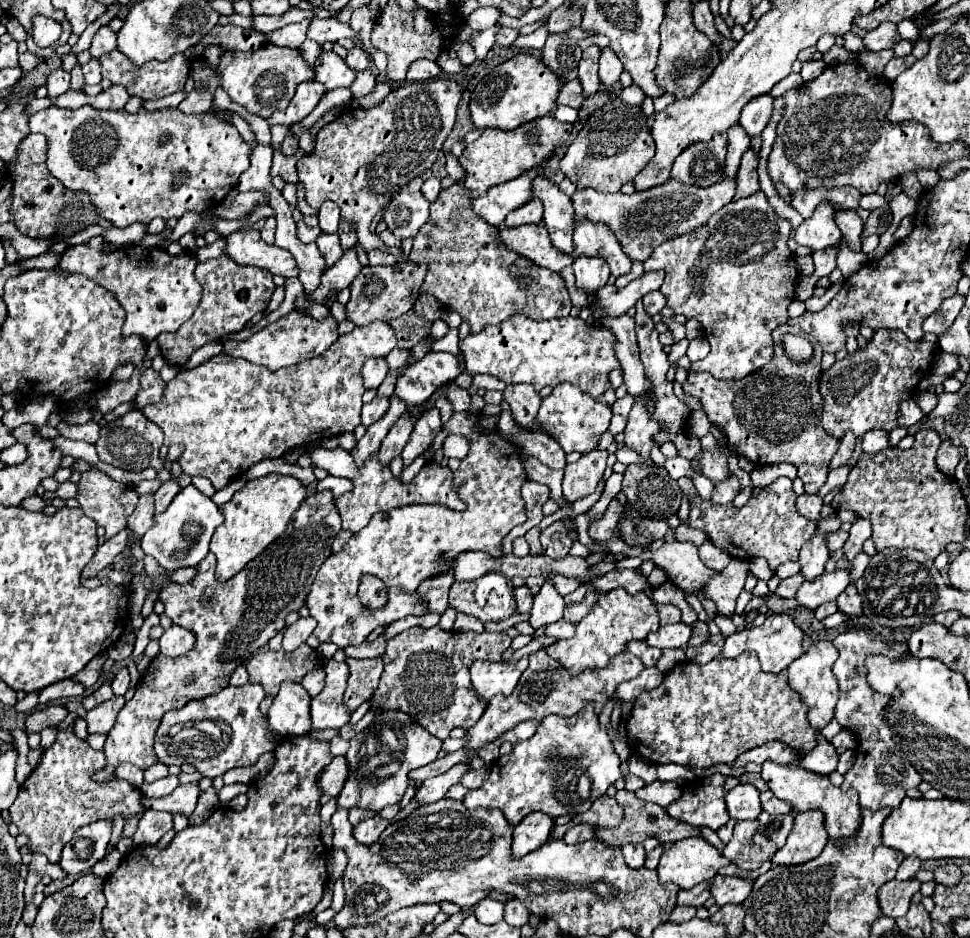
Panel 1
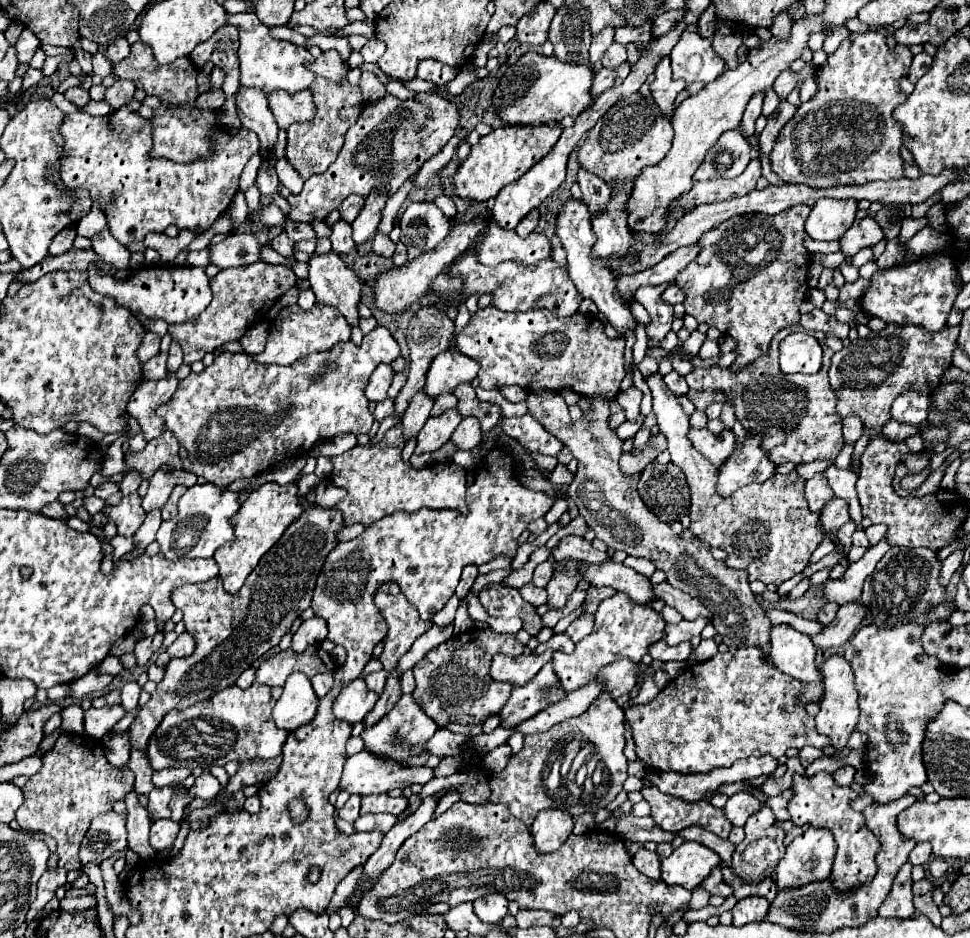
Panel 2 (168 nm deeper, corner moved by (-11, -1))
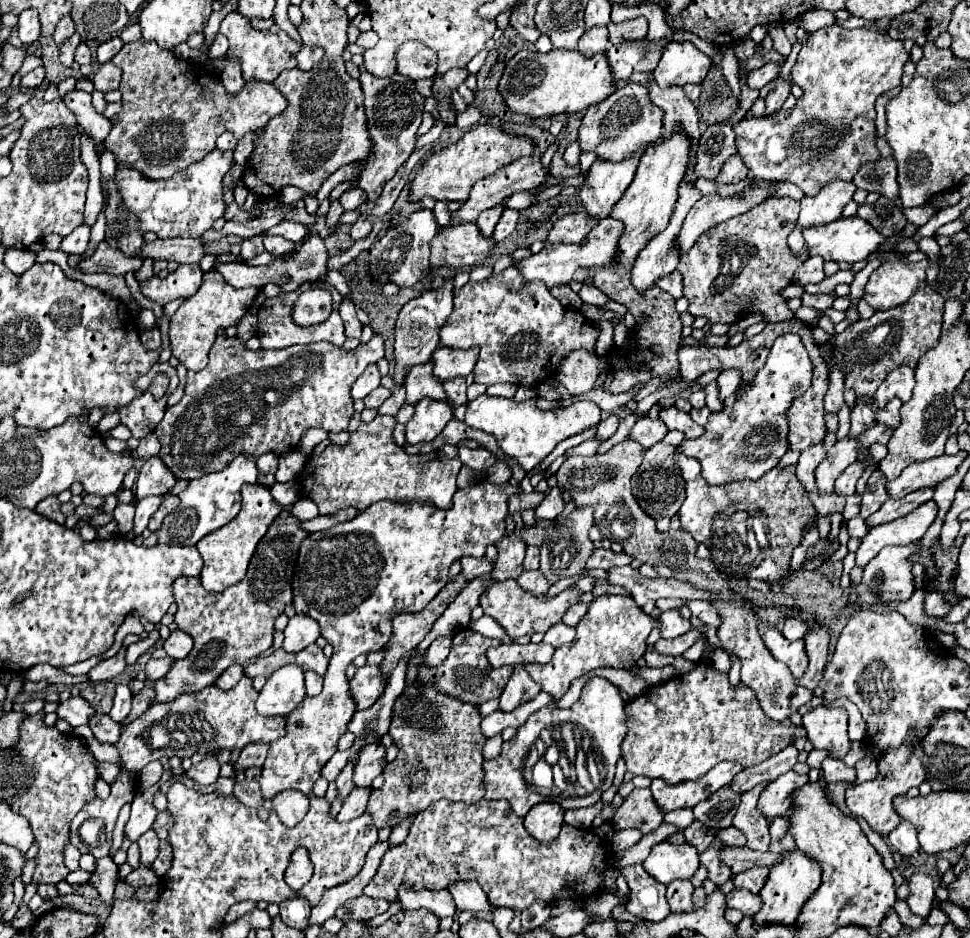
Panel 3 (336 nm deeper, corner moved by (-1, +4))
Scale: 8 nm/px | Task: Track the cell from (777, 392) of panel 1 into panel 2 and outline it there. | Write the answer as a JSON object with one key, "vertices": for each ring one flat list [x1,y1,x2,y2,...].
{"vertices":[[801,325,797,327,785,327,781,329,771,345,769,353,753,361,751,365,745,365,741,369,729,369,729,367,693,367,689,375,685,375,687,385,691,389,715,389,723,391,727,401,735,407,737,419,743,423,745,429,751,433,765,433,763,447,769,449,771,461,777,465,781,463,811,463,817,459,835,459,837,453,843,447,843,435,841,435,841,419,835,409,837,397,835,391,829,385,827,369,833,357,833,351,825,345,825,333,819,331,807,331,813,335,819,345,823,347,823,363,819,373,815,375,783,375,779,369,779,343,793,331,805,331]]}

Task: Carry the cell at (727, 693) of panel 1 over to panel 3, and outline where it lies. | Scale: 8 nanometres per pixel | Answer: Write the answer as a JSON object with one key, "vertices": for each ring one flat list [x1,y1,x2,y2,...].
{"vertices":[[711,660,695,662,693,670,673,676,665,684,647,688,639,698,625,706,627,712,627,736,621,744,627,770,649,778,663,778,667,784,679,784,683,780,697,780,707,774,721,760,735,760,741,766,755,766,769,756,777,754,797,738,805,736,803,726,795,726,791,720,769,720,761,710,761,704,751,688,743,682,731,686,727,674,715,670]]}

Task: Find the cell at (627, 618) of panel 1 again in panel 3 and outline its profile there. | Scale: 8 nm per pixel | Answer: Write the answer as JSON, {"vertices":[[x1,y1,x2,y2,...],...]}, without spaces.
{"vertices":[[603,594,589,604,587,614,577,624,577,636,571,644,557,648,547,664,527,664,525,670,537,684,541,684,543,692,549,692,553,698,561,698,575,678,591,672,593,668,611,666,629,670,635,666,635,662,645,654,645,640,653,628,659,628,659,622,641,612,631,596]]}

